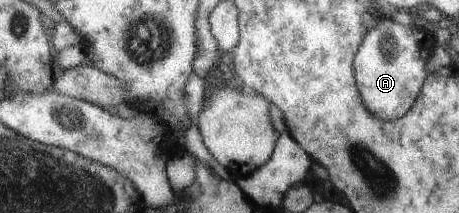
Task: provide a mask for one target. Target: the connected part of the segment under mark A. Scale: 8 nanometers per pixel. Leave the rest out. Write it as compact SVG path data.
M379 17L379 20L380 24L377 23L359 42L352 70L357 91L366 110L380 118L394 120L406 114L418 96L427 73L425 64L429 48L433 45L432 34L412 30L412 26L402 26L383 17Z

